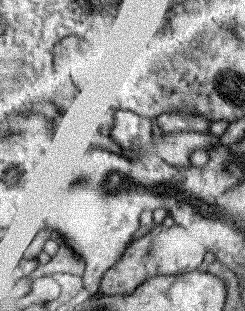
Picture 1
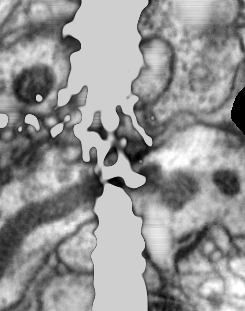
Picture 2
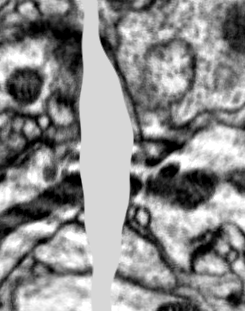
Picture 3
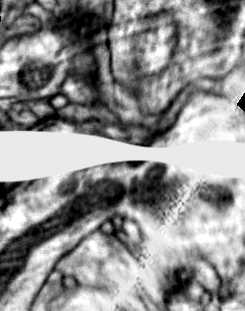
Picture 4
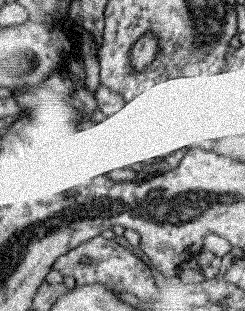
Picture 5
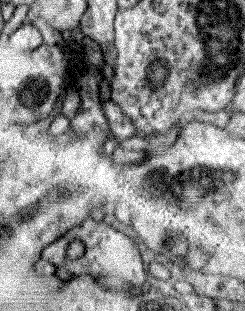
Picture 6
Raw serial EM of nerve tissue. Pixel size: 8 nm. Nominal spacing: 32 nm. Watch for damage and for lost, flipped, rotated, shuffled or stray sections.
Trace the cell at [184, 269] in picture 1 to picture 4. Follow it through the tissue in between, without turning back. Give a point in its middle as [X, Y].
[106, 263]

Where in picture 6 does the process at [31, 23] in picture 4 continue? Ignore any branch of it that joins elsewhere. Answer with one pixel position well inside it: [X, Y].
[25, 39]

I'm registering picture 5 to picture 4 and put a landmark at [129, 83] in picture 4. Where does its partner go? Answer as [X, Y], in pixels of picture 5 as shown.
[116, 84]

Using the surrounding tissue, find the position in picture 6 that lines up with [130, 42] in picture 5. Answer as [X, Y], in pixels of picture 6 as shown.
[142, 61]

